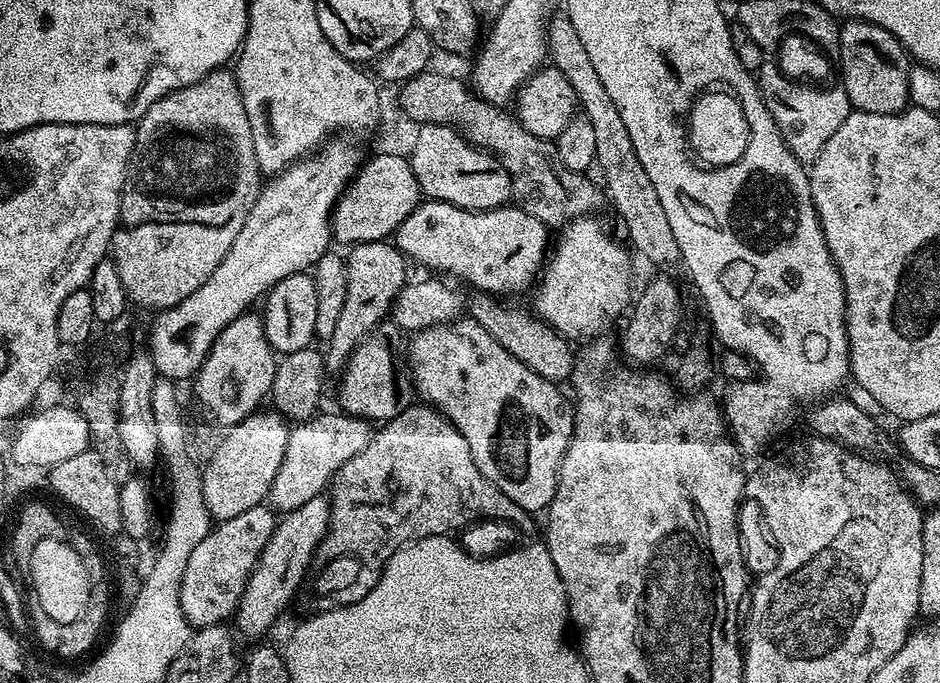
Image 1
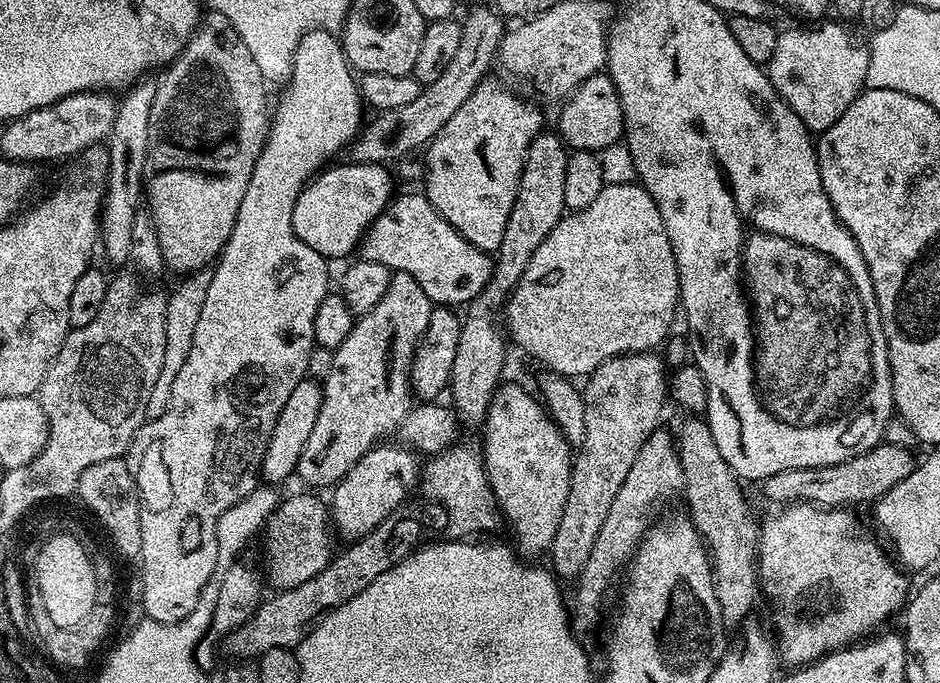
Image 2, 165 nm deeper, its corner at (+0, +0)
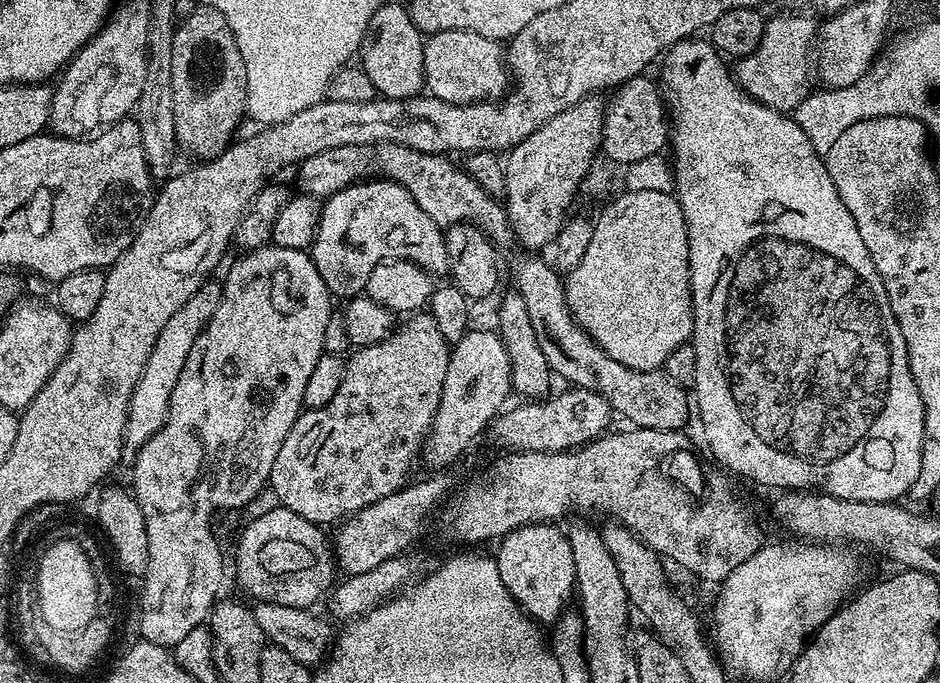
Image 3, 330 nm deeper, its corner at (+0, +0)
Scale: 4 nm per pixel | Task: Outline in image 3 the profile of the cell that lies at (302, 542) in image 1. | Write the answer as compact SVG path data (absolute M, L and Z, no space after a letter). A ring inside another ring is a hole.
M473 327L457 344L451 345L438 410L422 444L422 460L432 467L429 469L448 470L444 468L450 467L475 442L476 435L489 427L509 403L508 396L513 395L506 346L499 331L491 331Z

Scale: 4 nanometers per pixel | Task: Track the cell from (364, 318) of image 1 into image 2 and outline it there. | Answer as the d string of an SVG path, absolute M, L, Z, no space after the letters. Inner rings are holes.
M408 272L395 273L382 302L378 302L378 306L374 306L374 310L365 316L359 317L353 323L350 334L346 334L346 342L335 348L330 374L322 382L322 410L296 467L298 476L306 483L313 484L308 486L331 489L369 450L403 425L414 407L412 359L416 357L416 348L424 339L424 331L432 325L433 307L426 290L422 290L422 286L418 286Z

